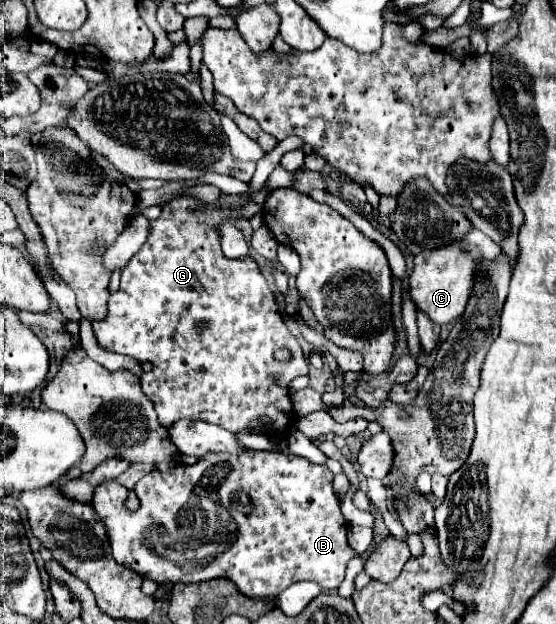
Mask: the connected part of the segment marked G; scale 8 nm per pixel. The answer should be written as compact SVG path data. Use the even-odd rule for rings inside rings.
M177 196L173 198L171 202L167 202L163 208L161 208L161 216L153 222L149 222L149 236L147 236L147 242L141 246L141 250L129 260L129 264L123 268L121 272L121 288L117 294L113 294L109 298L109 304L107 304L107 316L103 318L103 322L95 322L93 324L93 330L95 330L95 336L97 336L97 342L99 346L107 348L107 350L113 350L113 352L119 352L119 354L125 354L125 356L131 356L135 358L137 362L151 362L153 364L153 374L155 378L143 378L141 386L143 386L143 392L153 400L155 404L155 410L159 414L159 422L161 426L169 428L175 420L181 420L181 418L189 418L189 420L205 420L205 422L211 422L211 424L217 424L217 426L223 426L225 430L233 430L233 432L249 432L249 422L253 420L261 420L261 422L271 422L273 424L273 430L285 430L287 424L293 420L293 408L291 408L291 398L287 396L287 382L297 378L297 376L305 376L309 372L309 362L305 360L303 352L301 352L301 346L299 342L295 340L295 336L289 334L281 314L279 314L279 308L275 304L275 296L273 292L269 290L267 286L267 280L265 276L261 274L261 268L259 264L255 262L253 256L243 256L243 258L227 258L223 252L221 252L221 234L219 234L219 226L227 220L233 220L233 216L245 216L245 218L253 218L257 214L261 214L261 204L249 200L247 204L239 206L239 208L207 208L205 202L193 198L193 196ZM199 322L207 322L203 332L197 330ZM277 348L287 348L291 350L291 360L287 362L279 362L273 358L273 352Z

